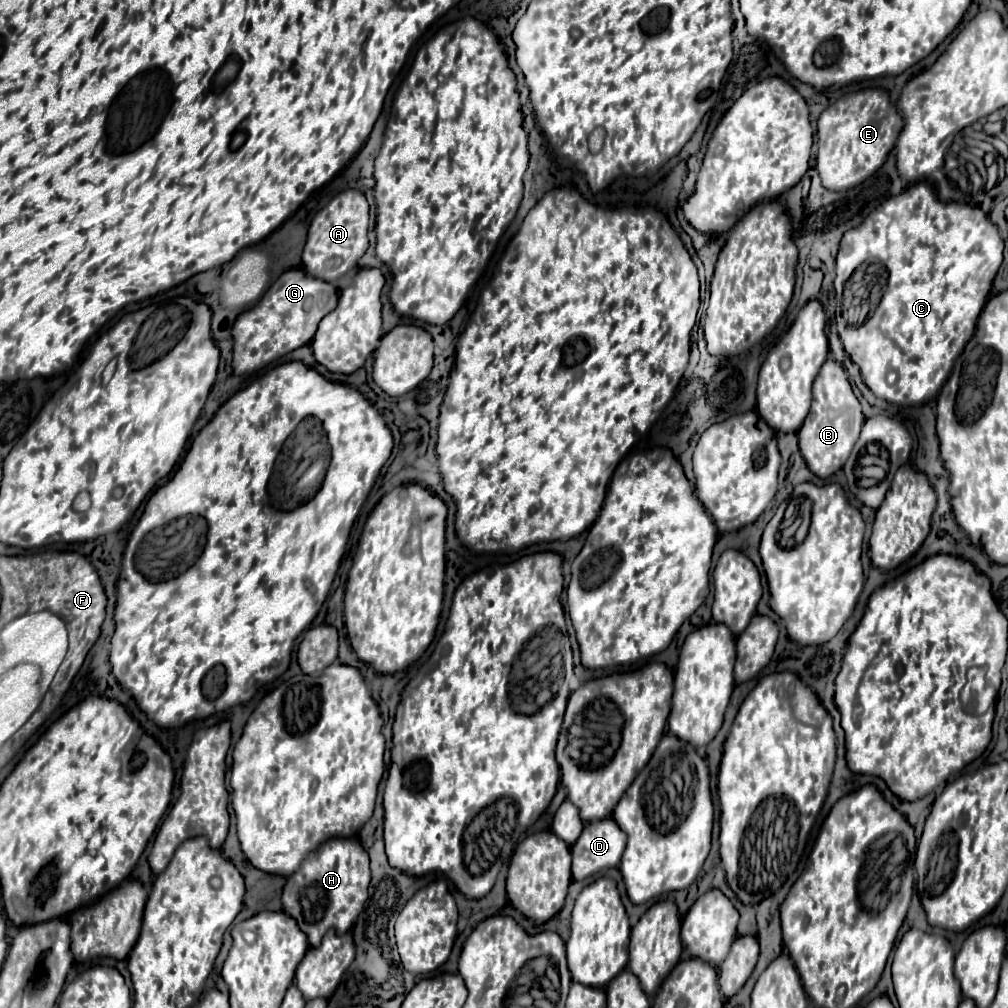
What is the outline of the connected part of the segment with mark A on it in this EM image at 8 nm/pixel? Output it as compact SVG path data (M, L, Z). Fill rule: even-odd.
M347 189L335 195L321 211L315 213L309 225L307 243L301 253L305 271L329 283L337 281L341 275L351 271L357 265L359 257L363 257L363 253L367 251L367 245L369 245L367 225L369 225L369 205L361 191Z

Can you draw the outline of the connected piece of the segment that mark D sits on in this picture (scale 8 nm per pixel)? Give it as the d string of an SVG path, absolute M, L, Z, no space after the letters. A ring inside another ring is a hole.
M611 817L591 821L583 827L579 839L571 845L573 879L585 879L603 869L615 867L623 855L627 835Z

